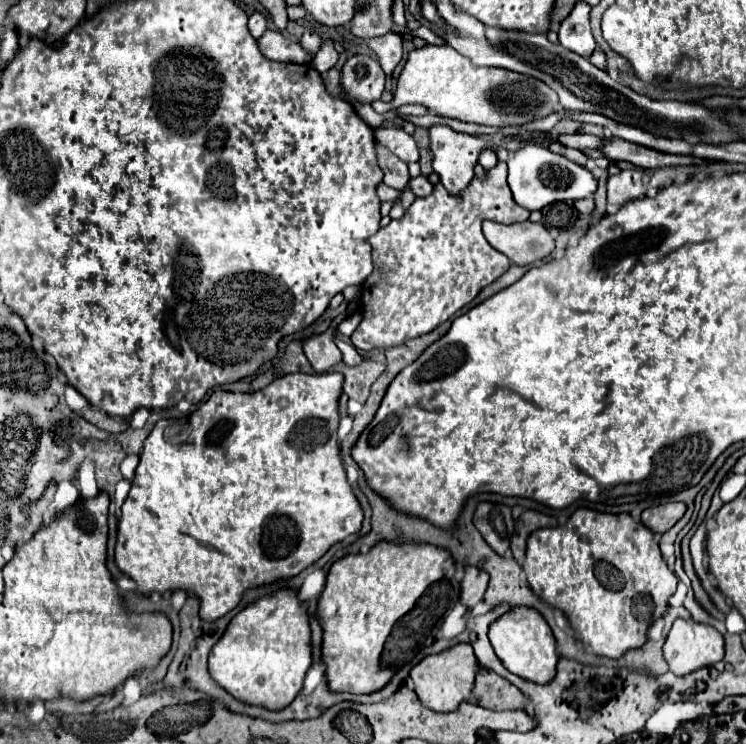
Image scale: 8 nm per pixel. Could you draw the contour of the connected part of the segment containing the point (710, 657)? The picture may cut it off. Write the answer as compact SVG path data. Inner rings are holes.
M677 619L663 645L663 657L669 671L679 677L719 663L723 661L723 655L723 635L713 627L699 625L691 619Z

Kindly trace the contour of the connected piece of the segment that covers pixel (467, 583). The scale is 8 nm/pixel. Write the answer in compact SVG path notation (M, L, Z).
M467 567L465 569L465 577L461 581L461 595L459 595L459 601L467 607L467 609L473 609L485 595L485 589L487 589L487 583L489 583L489 577L485 571L481 569L475 569L475 567Z

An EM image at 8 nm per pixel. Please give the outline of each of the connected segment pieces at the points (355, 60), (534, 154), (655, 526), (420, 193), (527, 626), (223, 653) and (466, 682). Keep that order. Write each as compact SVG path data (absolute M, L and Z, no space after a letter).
M353 55L341 69L341 87L351 103L373 103L381 97L385 73L369 55Z
M529 143L519 151L511 153L509 161L509 187L517 205L529 211L541 211L543 207L557 203L557 201L577 201L591 197L597 189L597 179L591 175L589 169L567 161L563 155L551 153L547 147L537 143Z
M667 503L667 505L659 505L659 507L651 507L645 509L641 513L641 523L651 529L653 533L661 535L665 531L669 531L685 513L685 503Z
M419 175L419 177L415 177L415 179L411 179L409 181L409 185L407 185L417 197L425 197L425 195L429 195L431 191L433 191L433 185L427 181L427 177L423 177L423 175Z
M523 607L511 609L489 627L489 639L497 657L511 673L527 681L533 681L537 685L545 685L553 681L559 661L559 655L555 651L555 637L547 621L535 609L523 609Z
M277 591L269 597L263 597L237 613L237 617L231 619L227 625L223 637L215 643L215 647L209 653L209 675L211 679L231 693L237 701L247 705L257 705L269 711L285 709L301 691L305 673L311 665L311 637L309 637L309 623L307 623L307 609L299 603L295 591Z
M467 643L455 645L439 655L425 657L419 665L415 665L411 669L413 691L417 693L419 701L431 711L437 711L437 713L457 711L459 703L465 699L463 691L469 691L473 687L475 669L477 669L477 661L475 661L475 653L473 653L471 645L467 645Z

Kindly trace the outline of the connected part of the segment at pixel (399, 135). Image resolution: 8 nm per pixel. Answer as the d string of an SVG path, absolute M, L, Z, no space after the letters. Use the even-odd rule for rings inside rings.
M379 127L379 129L375 129L375 139L379 143L383 143L389 151L393 151L405 163L419 159L413 137L409 133L405 133L401 127Z

